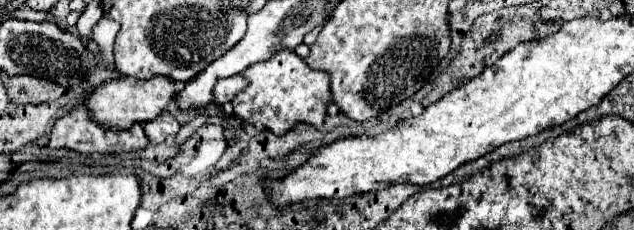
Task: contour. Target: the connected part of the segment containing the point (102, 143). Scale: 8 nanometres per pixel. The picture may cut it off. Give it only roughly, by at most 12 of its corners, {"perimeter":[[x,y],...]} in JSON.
{"perimeter":[[82,102],[52,128],[48,148],[122,154],[146,148],[140,124],[106,130]]}

